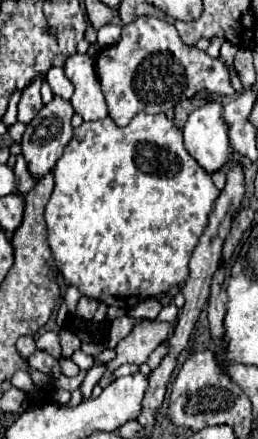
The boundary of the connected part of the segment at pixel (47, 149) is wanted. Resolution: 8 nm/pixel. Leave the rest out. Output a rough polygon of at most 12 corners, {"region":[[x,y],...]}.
{"region":[[53,97],[21,141],[27,169],[43,177],[73,139],[73,105]]}

